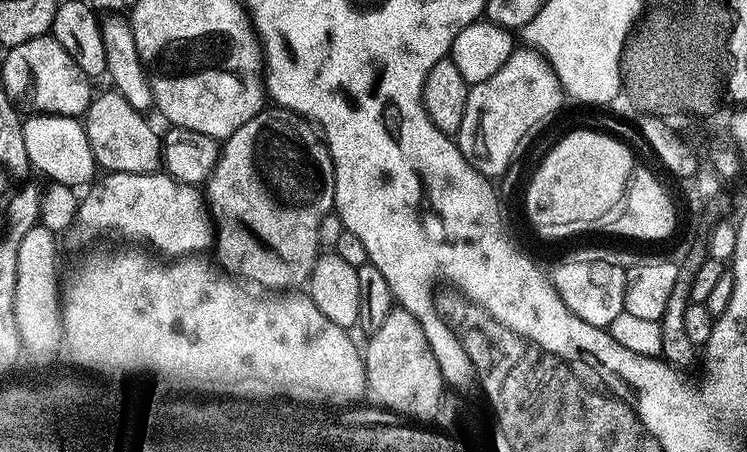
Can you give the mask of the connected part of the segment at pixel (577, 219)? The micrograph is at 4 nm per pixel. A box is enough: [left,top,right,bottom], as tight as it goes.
[524,128,633,236]

